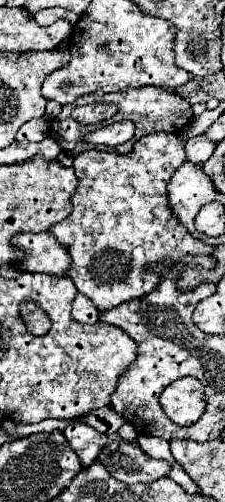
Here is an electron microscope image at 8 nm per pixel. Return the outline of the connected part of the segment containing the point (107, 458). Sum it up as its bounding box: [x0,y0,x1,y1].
[98,439,172,483]

